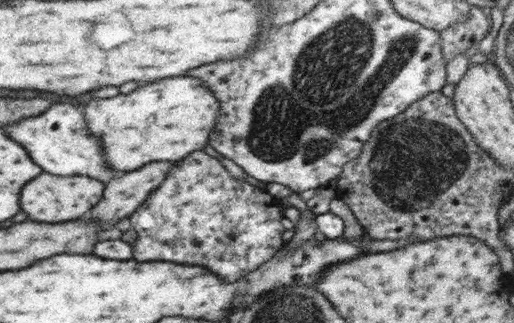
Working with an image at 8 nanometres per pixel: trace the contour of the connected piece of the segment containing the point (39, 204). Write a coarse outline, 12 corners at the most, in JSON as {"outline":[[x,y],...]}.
{"outline":[[41,173],[21,197],[33,221],[81,217],[103,193],[89,177]]}

